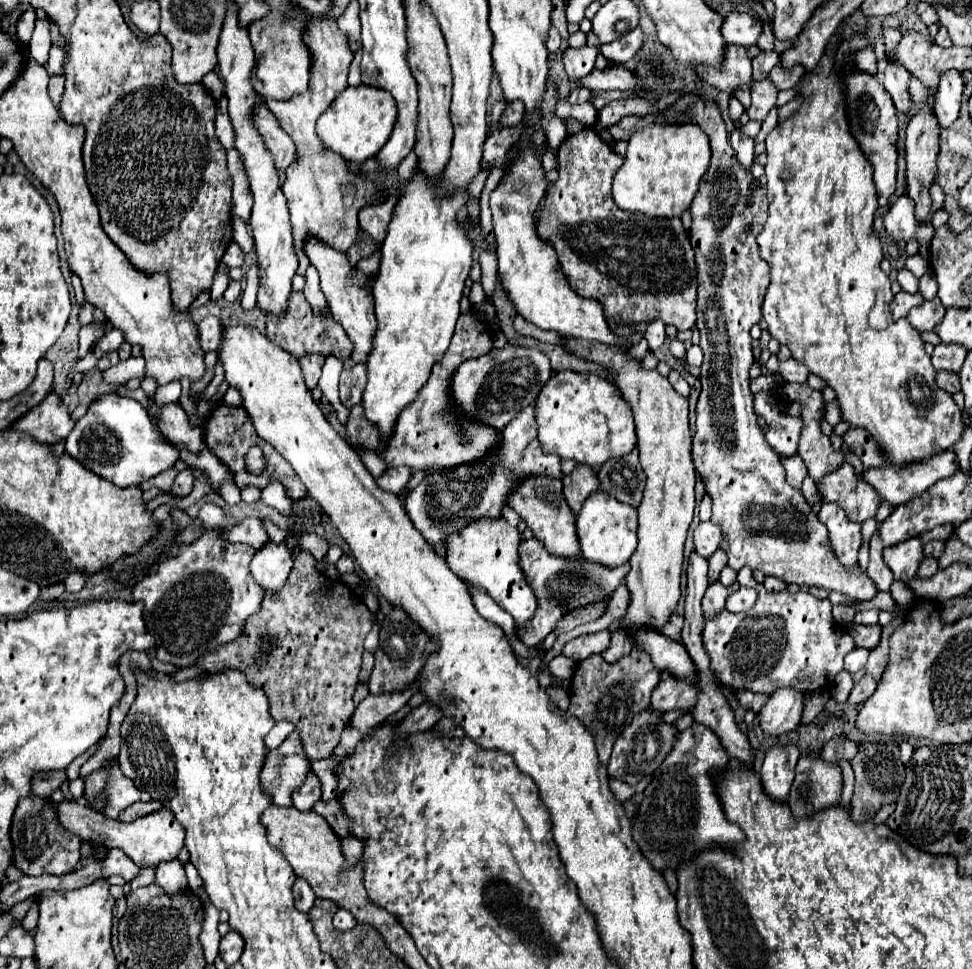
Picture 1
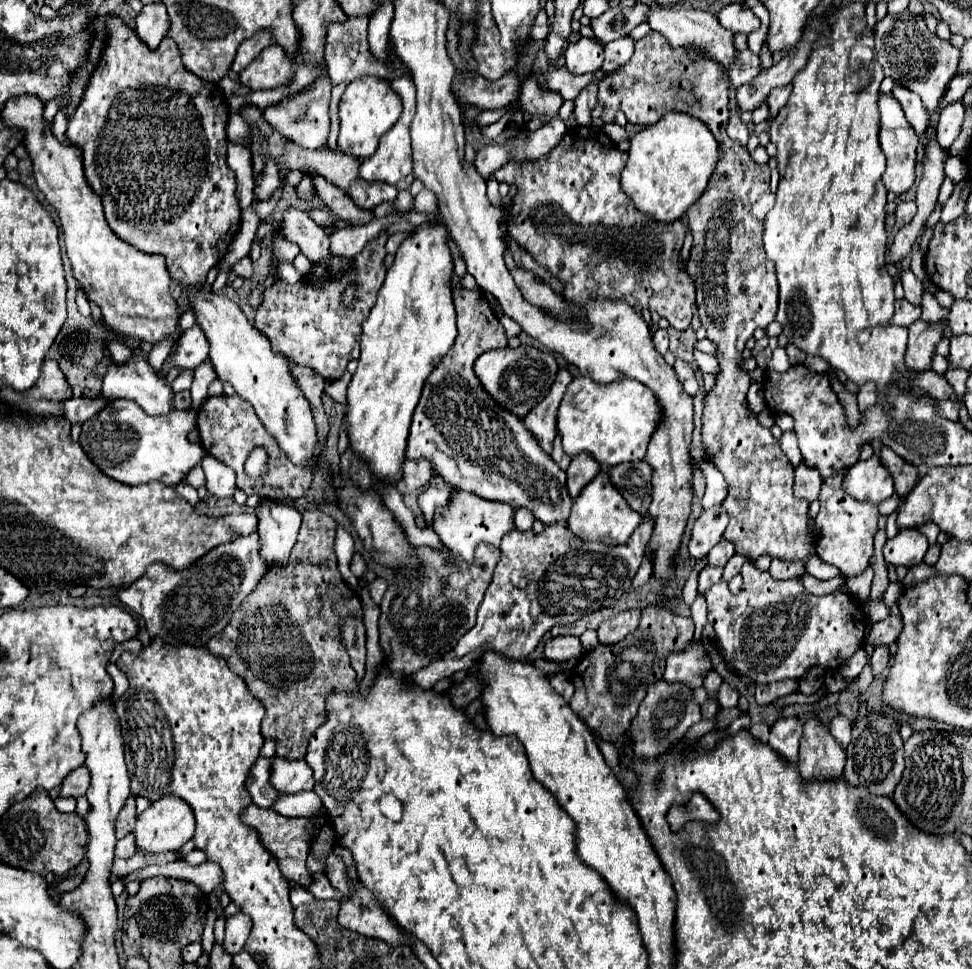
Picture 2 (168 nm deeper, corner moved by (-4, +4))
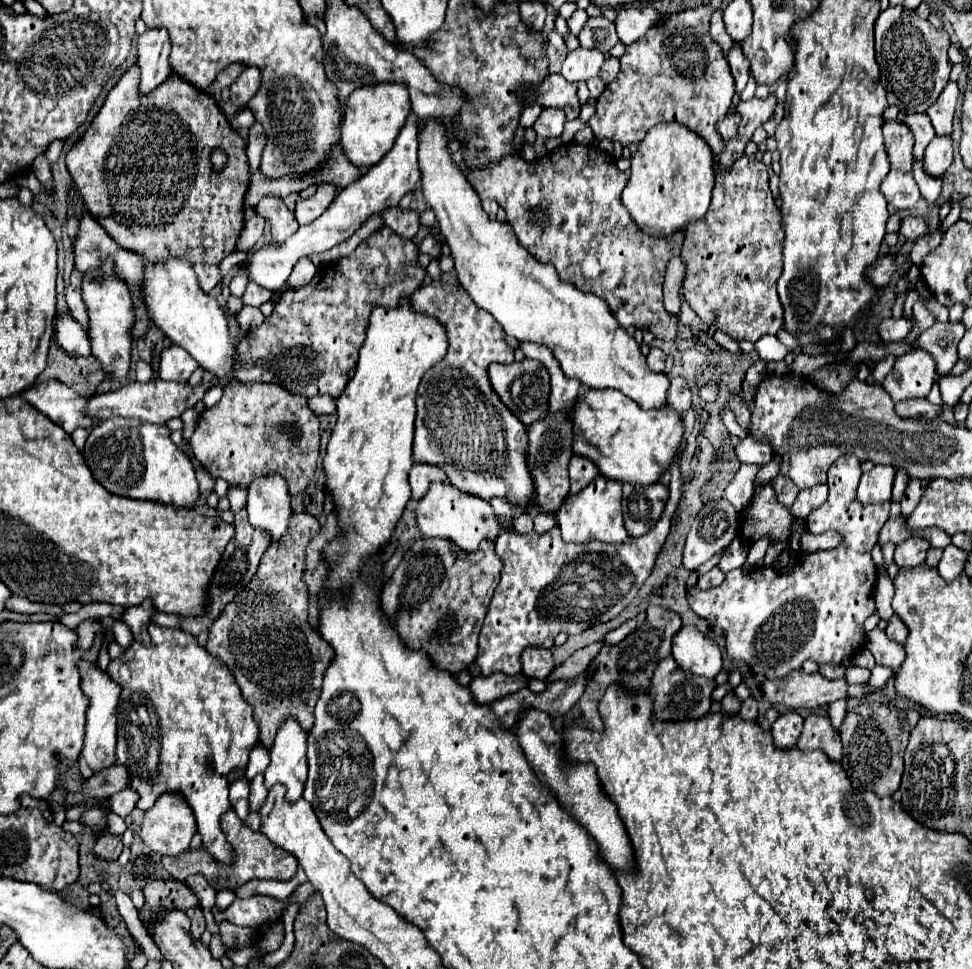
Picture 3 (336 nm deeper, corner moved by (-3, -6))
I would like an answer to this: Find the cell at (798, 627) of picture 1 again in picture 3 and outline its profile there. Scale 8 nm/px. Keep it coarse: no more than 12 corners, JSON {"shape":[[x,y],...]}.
{"shape":[[829,468],[791,572],[737,568],[687,602],[759,680],[839,664],[877,610],[871,550],[889,502]]}

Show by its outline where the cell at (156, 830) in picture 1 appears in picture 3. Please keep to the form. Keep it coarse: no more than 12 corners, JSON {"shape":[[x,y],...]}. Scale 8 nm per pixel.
{"shape":[[161,794],[141,838],[153,852],[189,850],[195,816],[183,794]]}

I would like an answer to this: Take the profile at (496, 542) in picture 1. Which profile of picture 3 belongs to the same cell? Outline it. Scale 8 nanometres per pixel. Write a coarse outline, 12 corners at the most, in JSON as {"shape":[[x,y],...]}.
{"shape":[[433,482],[417,502],[427,538],[473,552],[499,524],[479,496]]}

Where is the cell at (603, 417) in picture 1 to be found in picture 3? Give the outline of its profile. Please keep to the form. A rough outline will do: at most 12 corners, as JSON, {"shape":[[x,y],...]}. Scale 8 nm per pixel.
{"shape":[[589,390],[573,454],[617,482],[655,484],[683,442],[671,406]]}

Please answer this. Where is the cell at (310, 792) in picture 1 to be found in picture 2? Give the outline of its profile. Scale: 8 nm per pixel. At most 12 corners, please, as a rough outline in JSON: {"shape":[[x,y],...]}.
{"shape":[[276,758],[270,782],[280,794],[314,788],[304,760]]}

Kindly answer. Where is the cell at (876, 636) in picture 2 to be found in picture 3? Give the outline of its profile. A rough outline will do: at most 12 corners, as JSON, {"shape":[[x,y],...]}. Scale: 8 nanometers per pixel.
{"shape":[[897,614],[889,620],[885,628],[887,636],[903,644],[907,634],[907,626]]}

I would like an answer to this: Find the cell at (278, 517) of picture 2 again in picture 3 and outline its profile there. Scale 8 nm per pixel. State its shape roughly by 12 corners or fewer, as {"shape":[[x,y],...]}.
{"shape":[[283,478],[251,482],[249,522],[277,542],[287,532],[291,496]]}

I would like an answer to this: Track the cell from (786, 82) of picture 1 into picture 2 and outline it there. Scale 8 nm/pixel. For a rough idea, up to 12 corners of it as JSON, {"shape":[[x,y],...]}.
{"shape":[[774,88],[768,96],[770,114],[776,116],[778,110],[788,102],[792,92],[788,88]]}

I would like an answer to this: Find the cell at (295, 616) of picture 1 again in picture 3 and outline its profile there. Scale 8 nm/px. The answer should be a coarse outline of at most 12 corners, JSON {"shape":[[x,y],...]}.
{"shape":[[293,512],[207,652],[233,672],[267,748],[311,730],[333,648],[307,622]]}

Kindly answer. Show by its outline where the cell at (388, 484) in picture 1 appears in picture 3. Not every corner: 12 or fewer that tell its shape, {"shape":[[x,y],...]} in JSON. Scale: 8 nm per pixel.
{"shape":[[413,464],[409,484],[419,500],[431,482],[447,482],[439,466]]}

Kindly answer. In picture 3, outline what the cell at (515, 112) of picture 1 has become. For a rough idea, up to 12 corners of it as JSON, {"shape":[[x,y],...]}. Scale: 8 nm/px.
{"shape":[[545,108],[535,122],[537,158],[547,154],[545,140],[563,134],[565,114]]}

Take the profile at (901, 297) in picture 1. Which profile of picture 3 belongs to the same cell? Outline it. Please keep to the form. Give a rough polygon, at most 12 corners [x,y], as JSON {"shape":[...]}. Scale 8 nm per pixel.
{"shape":[[887,318],[877,326],[883,342],[899,342],[913,322]]}

